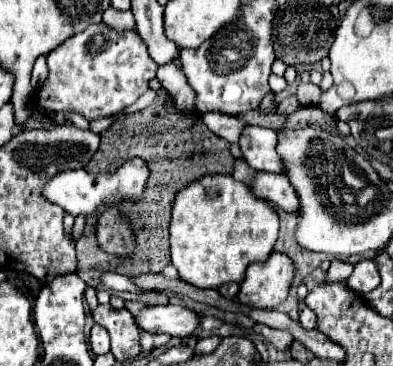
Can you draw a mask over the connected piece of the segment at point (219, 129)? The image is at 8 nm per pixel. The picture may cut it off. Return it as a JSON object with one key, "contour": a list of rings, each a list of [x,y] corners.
{"contour":[[[203,113],[203,123],[213,131],[215,135],[223,137],[229,143],[237,143],[237,137],[245,123],[233,115],[223,115],[223,113]]]}

